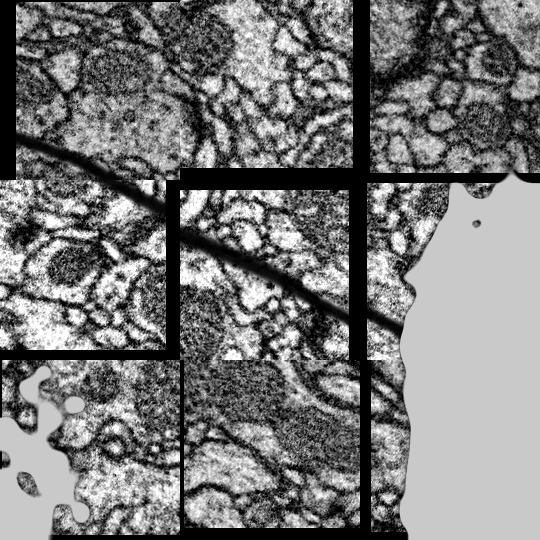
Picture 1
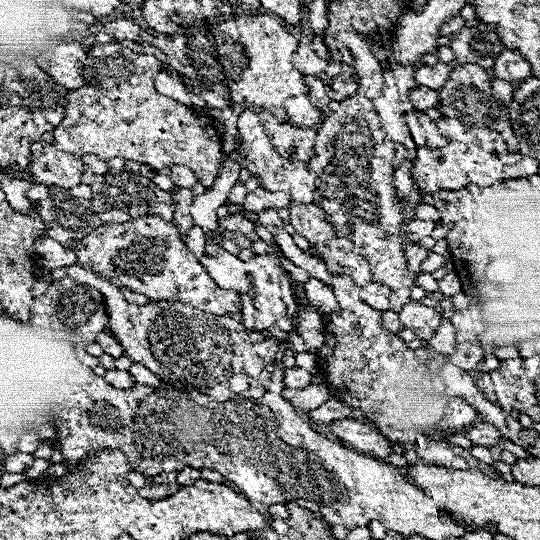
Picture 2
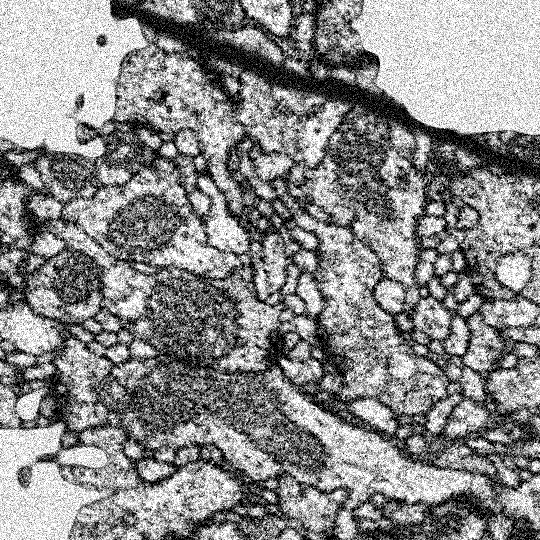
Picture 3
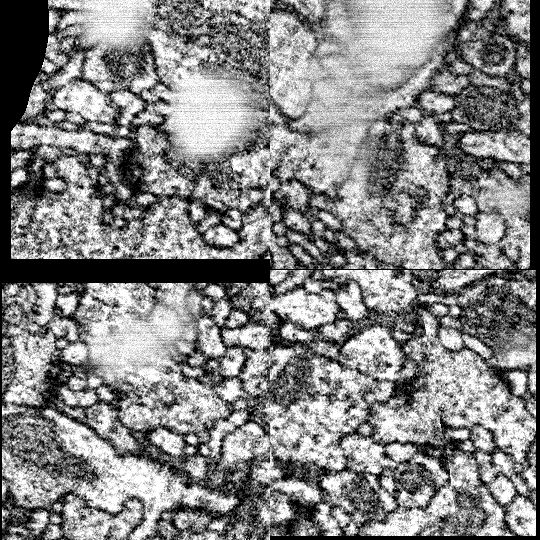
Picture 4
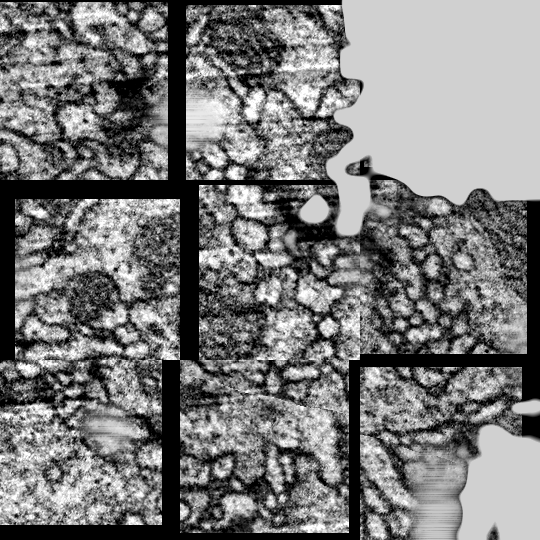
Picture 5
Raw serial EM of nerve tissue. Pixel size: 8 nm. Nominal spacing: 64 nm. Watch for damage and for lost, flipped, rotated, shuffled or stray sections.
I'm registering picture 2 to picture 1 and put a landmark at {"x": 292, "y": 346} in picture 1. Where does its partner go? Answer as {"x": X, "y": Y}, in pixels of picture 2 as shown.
{"x": 300, "y": 366}

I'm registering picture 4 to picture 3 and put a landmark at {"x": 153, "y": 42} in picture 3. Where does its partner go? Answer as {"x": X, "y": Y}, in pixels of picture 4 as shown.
{"x": 440, "y": 345}

